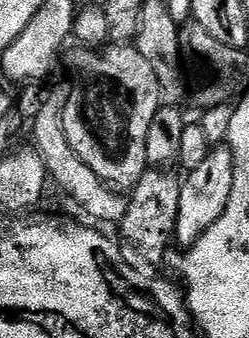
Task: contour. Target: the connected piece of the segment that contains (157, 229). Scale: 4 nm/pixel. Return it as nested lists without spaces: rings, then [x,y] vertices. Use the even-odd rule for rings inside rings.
[[[149,168],[140,176],[132,189],[127,212],[118,225],[125,240],[145,259],[149,265],[159,265],[164,252],[173,241],[177,218],[178,203],[181,198],[181,179],[162,168]]]

